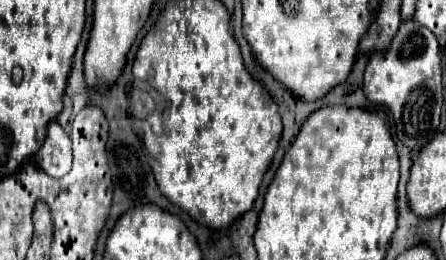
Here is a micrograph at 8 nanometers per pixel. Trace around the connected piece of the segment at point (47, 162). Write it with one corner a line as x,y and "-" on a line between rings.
55,120
47,124
45,142
35,154
35,162
43,168
49,176
61,178
71,170
71,136
61,128

